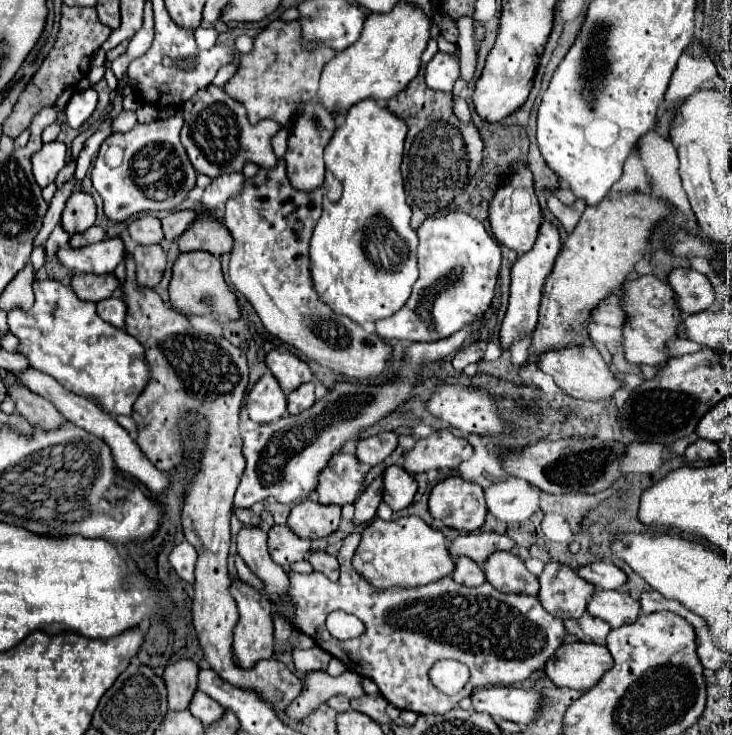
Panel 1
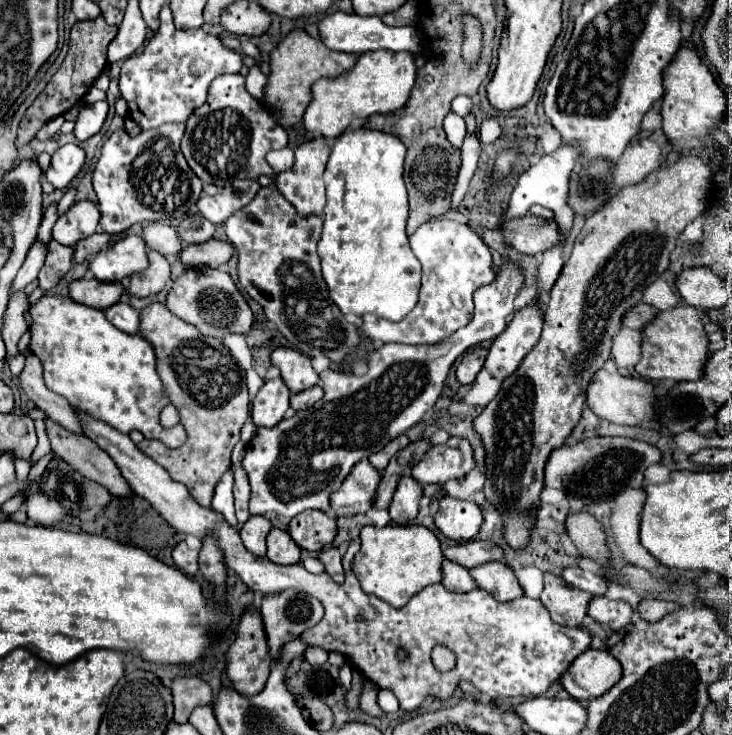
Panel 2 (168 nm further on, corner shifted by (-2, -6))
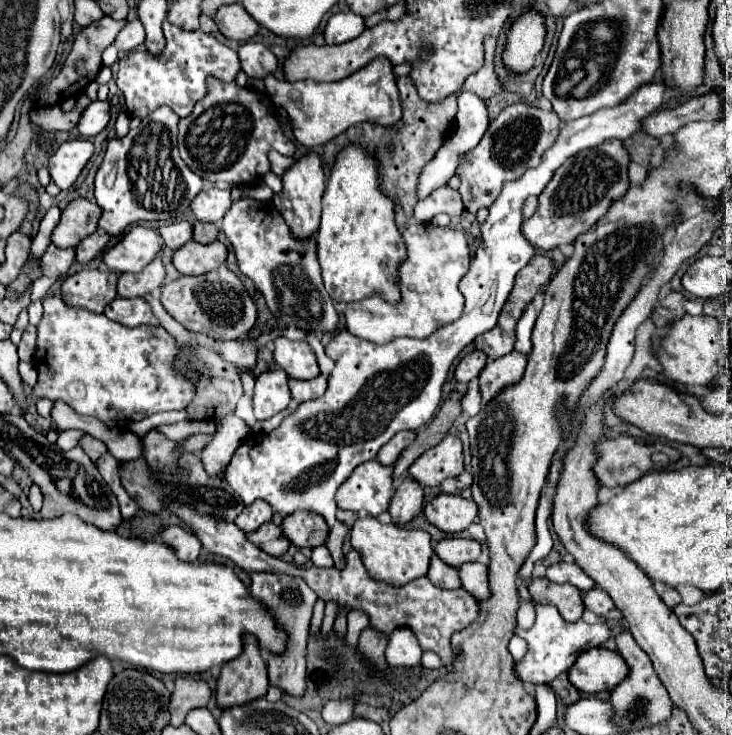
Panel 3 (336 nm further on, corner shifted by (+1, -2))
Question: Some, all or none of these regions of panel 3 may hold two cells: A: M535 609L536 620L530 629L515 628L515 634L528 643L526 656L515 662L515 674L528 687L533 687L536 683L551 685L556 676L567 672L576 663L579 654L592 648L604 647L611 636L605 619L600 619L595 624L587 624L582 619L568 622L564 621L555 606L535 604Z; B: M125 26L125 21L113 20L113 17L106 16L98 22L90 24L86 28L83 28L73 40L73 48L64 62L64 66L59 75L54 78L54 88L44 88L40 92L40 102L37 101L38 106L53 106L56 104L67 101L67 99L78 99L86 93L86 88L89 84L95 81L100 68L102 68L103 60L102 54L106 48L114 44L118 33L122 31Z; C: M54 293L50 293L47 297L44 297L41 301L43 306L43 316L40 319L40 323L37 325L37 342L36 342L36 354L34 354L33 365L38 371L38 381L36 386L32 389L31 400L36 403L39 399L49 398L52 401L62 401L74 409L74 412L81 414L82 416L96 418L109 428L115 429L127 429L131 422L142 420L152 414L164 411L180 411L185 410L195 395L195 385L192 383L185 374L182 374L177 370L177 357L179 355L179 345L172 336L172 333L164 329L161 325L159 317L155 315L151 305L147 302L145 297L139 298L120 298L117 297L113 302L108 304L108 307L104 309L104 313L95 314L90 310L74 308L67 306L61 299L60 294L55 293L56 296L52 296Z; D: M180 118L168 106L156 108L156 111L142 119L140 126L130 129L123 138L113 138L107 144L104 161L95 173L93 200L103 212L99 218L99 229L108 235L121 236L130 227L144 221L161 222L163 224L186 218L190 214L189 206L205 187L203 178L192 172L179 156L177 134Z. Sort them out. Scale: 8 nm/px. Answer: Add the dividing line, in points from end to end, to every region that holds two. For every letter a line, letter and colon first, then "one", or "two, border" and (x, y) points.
A: one
B: one
C: two, border (103, 313), (110, 319), (124, 325), (160, 325)
D: one

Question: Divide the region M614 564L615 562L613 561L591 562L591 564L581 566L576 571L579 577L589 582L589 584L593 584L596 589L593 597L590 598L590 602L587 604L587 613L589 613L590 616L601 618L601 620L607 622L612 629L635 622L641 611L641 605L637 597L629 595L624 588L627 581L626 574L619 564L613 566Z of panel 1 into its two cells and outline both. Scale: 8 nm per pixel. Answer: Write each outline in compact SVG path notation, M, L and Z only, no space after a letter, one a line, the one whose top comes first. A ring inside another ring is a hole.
M613 561L591 562L578 568L576 574L589 584L593 584L595 589L610 591L624 589L627 576L619 564L613 566L614 564Z
M596 589L587 604L590 616L601 618L612 629L635 622L639 617L641 605L637 597L629 595L626 589Z

